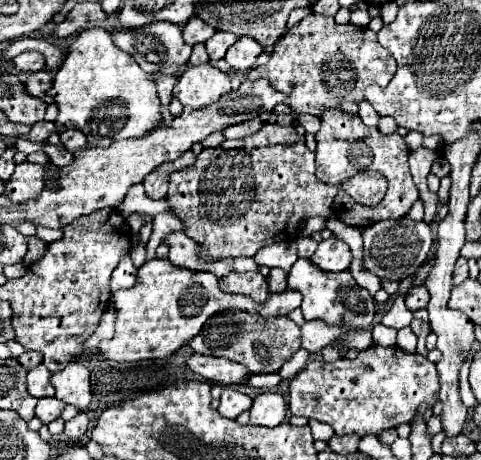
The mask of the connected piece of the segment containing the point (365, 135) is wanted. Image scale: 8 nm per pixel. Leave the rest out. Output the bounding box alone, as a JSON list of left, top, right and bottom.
[316,109,418,229]

